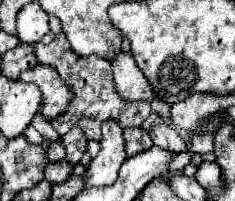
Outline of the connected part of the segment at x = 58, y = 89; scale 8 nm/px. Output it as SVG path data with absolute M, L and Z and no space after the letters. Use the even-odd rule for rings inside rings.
M36 65L28 71L24 71L18 79L26 81L26 83L34 83L34 85L40 87L40 91L42 91L42 109L40 109L40 113L44 117L60 115L62 109L66 109L70 99L72 99L70 89L62 83L60 75L50 65Z

